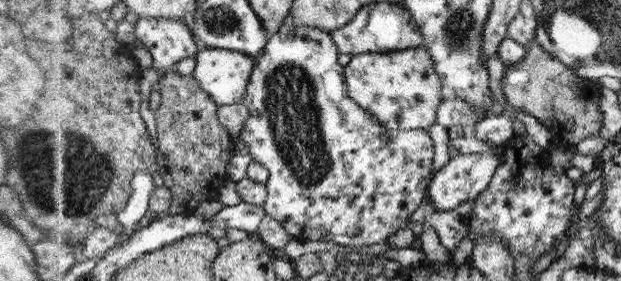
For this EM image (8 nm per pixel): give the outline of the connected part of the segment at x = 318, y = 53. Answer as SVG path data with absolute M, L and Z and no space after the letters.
M287 26L280 34L271 36L268 47L259 55L255 56L256 69L245 97L245 104L250 108L251 118L240 139L246 142L248 150L253 155L255 161L263 163L271 169L270 179L267 183L269 196L264 204L274 219L277 219L289 230L292 237L310 239L310 241L333 241L346 247L368 247L374 243L384 243L388 237L393 236L400 228L408 226L408 215L414 213L422 200L428 193L428 185L431 182L432 158L434 157L434 145L427 129L388 129L362 109L357 101L349 96L344 67L338 63L337 45L328 32L314 27L290 27Z

